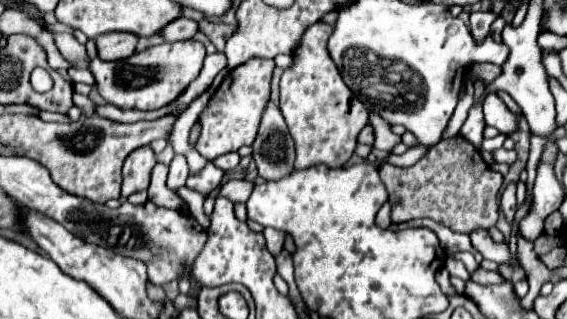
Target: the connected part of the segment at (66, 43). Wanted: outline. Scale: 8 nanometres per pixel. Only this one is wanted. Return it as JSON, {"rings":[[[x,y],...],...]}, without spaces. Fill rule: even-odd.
{"rings":[[[53,33],[53,41],[55,41],[59,53],[67,61],[75,63],[75,67],[79,67],[79,69],[85,69],[87,67],[85,63],[87,63],[89,57],[85,53],[85,47],[71,33]]]}

